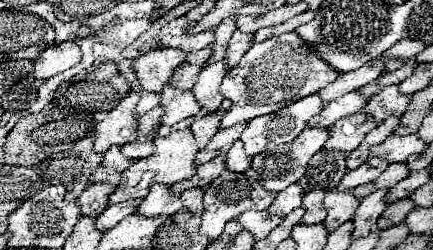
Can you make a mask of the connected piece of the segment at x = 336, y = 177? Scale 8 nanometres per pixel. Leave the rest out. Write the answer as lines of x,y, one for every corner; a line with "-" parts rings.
323,147
323,151
319,151
309,167
305,177
299,181
303,183
303,187
307,187
307,195
303,197
303,207
307,207
307,215
303,217
305,225
315,225
315,223
323,223
325,221
325,207
323,207
323,197
329,191
327,185
337,185
343,175
349,171
347,169
347,155
345,151
329,151

